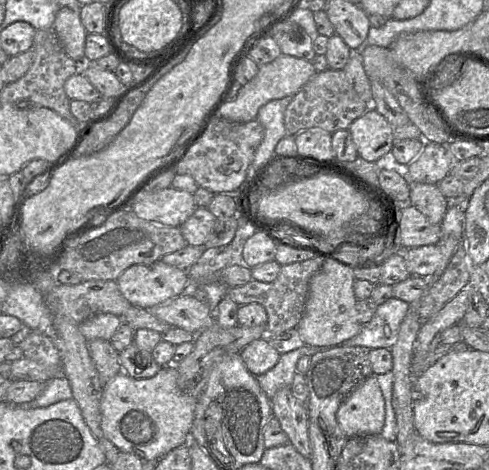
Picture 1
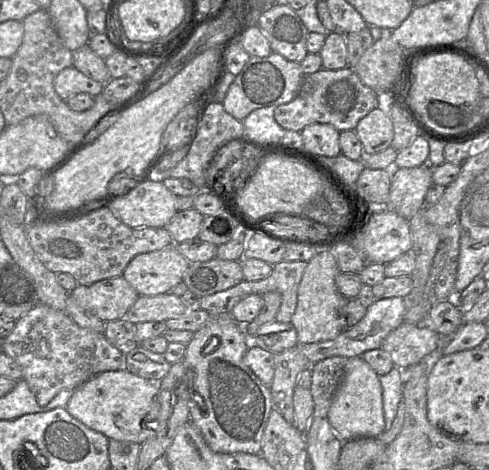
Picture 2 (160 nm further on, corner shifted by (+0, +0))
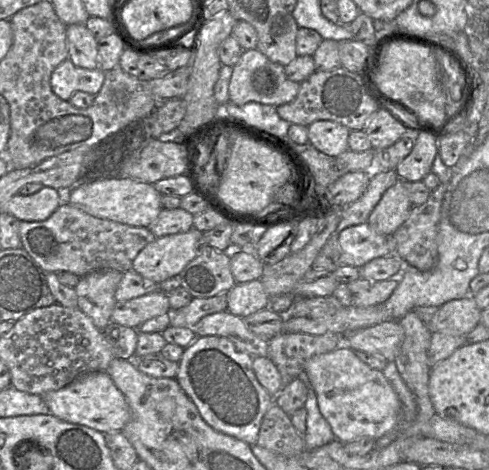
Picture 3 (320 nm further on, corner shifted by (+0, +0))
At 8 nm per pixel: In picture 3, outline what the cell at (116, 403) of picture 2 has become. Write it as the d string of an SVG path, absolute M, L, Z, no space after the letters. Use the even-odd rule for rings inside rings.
M106 371L85 373L59 390L42 394L41 398L48 406L51 415L101 433L121 432L131 417L124 395Z

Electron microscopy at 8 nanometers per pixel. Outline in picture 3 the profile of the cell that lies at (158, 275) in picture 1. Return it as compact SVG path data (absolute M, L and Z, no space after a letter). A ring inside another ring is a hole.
M192 228L184 233L156 238L138 253L132 269L156 284L176 277L197 256L202 234Z

